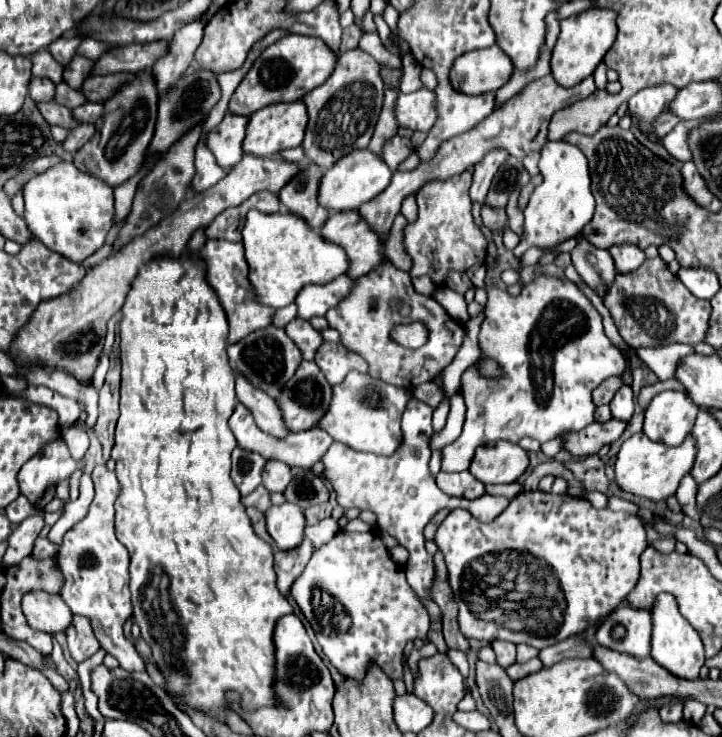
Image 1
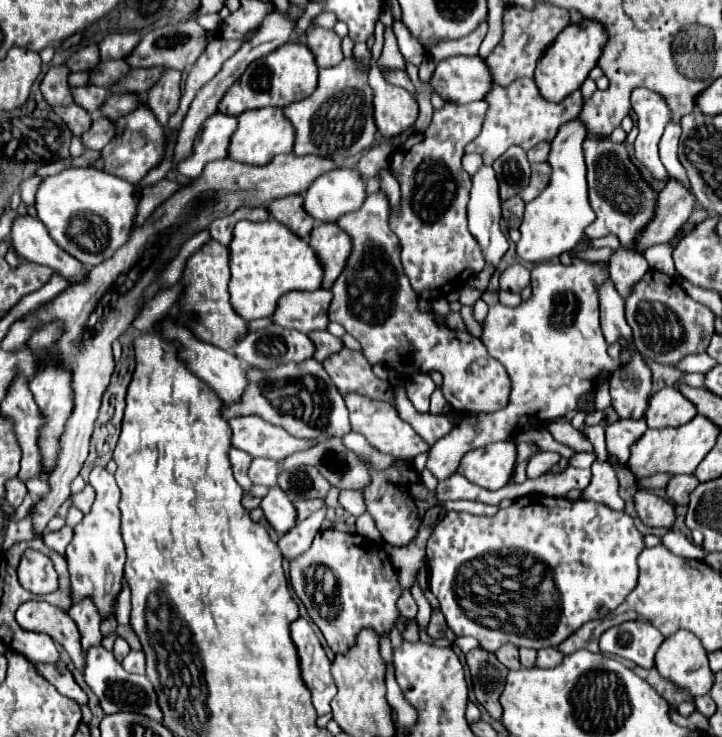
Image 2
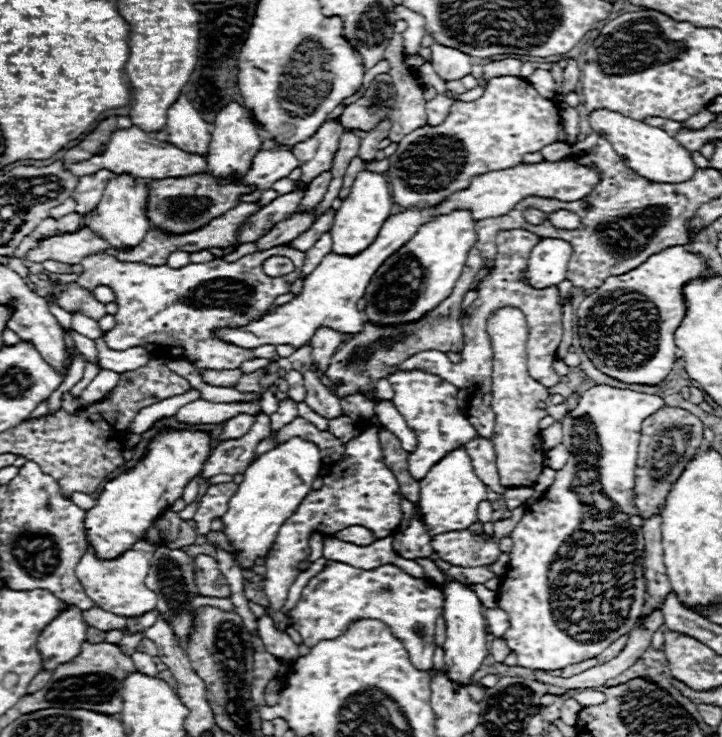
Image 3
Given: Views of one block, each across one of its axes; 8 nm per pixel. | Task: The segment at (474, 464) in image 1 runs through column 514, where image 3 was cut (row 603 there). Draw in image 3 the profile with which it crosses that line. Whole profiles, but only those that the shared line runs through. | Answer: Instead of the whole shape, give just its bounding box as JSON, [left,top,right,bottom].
[444,582,488,688]

